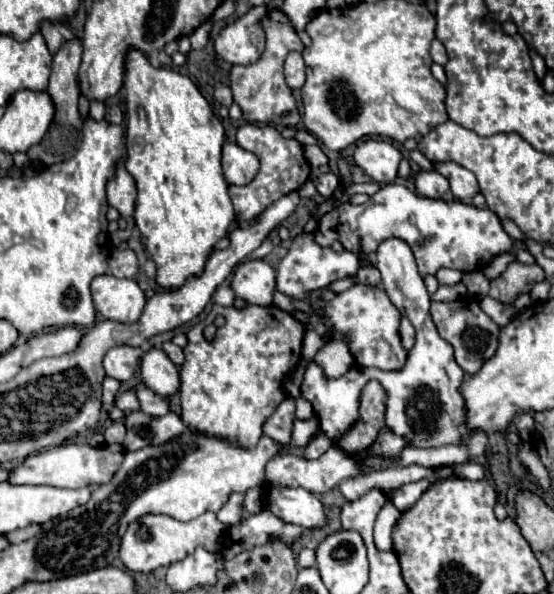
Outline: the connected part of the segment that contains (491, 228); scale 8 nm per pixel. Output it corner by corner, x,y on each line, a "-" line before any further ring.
384,184
374,196
370,196
370,200
366,204
356,206
356,204
346,202
342,206
334,208
330,214
326,214
326,218
322,218
322,222
318,224
314,234
318,238
318,244
322,244
322,246
330,246
334,240
340,240
342,246
354,254
358,254
358,250
364,254
372,254
378,248
378,242
392,238
392,236
402,238
410,244
422,278
428,274
434,276
438,272
438,268
454,268
464,274
476,272
476,270
486,268
492,262
492,258
496,258
498,254
514,250
514,240
504,232
500,218
492,210
476,208
476,206
460,202
460,200
424,198
424,196
410,192
402,184

